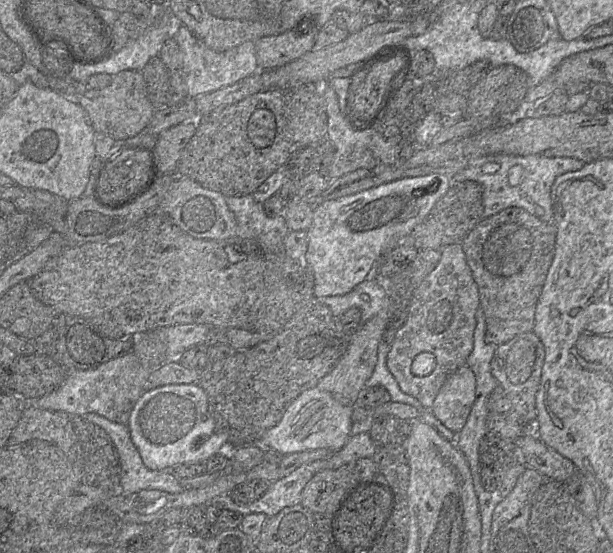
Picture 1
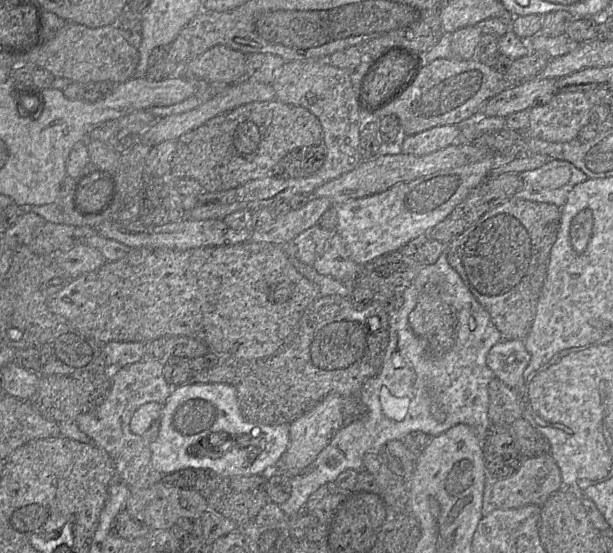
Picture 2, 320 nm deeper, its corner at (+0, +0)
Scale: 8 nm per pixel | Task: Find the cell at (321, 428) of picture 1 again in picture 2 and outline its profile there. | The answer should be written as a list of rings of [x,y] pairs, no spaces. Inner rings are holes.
[[[189,382],[172,388],[167,401],[160,405],[150,402],[140,406],[130,421],[130,430],[143,435],[159,420],[159,435],[151,444],[151,465],[157,474],[169,474],[184,469],[212,470],[222,478],[266,475],[278,471],[278,464],[289,442],[290,424],[267,426],[242,419],[237,391],[232,384]],[[225,432],[225,441],[218,448],[209,445],[209,435]]]

